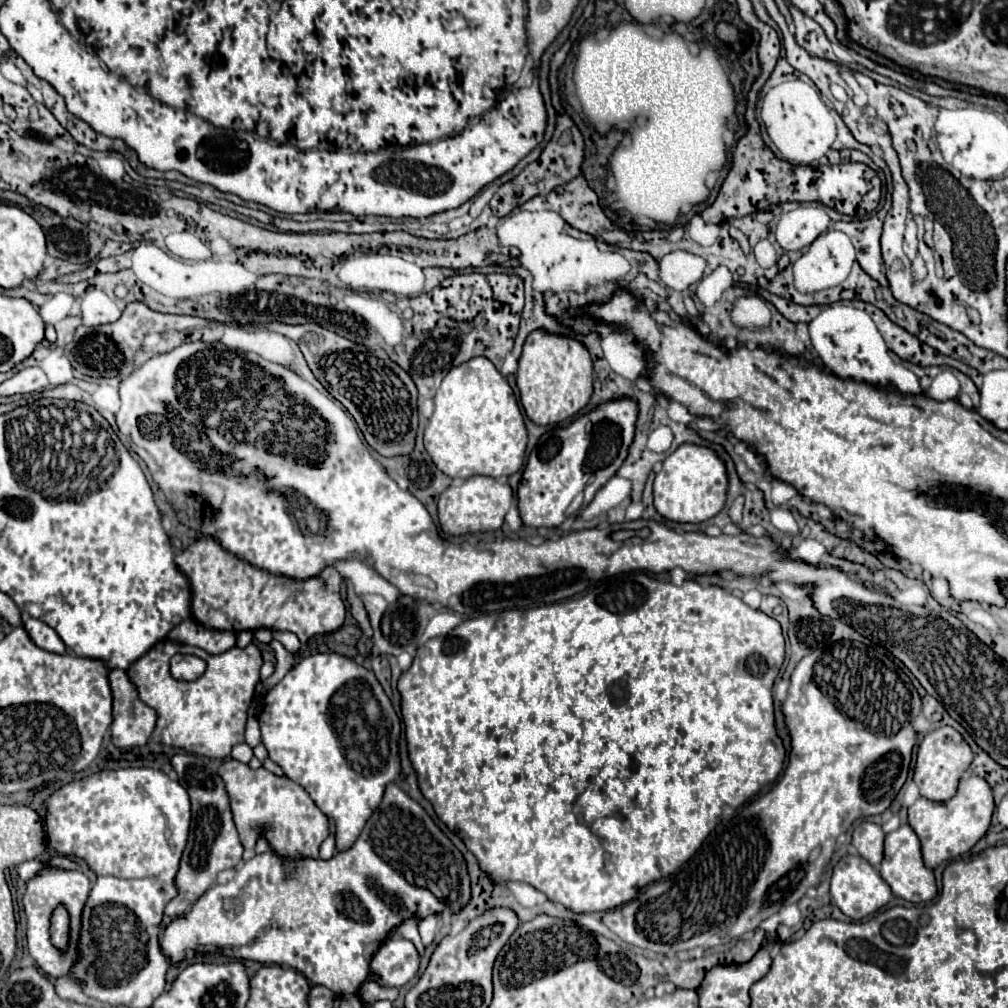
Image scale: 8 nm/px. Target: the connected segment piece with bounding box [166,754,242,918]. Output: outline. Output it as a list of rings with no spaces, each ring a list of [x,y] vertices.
[[[176,754],[172,758],[172,766],[178,772],[178,782],[188,790],[188,796],[192,800],[192,826],[188,844],[184,848],[178,874],[174,878],[174,884],[178,888],[176,898],[172,898],[166,906],[166,916],[176,918],[186,914],[186,910],[196,902],[216,880],[216,876],[222,870],[234,868],[242,860],[242,846],[238,840],[238,832],[232,820],[230,812],[230,800],[228,792],[224,788],[224,780],[218,778],[218,774],[210,772],[202,756],[194,754]]]

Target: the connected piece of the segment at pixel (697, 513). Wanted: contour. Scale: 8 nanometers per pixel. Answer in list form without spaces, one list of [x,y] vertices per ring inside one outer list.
[[[680,444],[664,462],[654,480],[654,506],[672,522],[704,522],[716,516],[726,502],[728,474],[724,460],[708,446]]]

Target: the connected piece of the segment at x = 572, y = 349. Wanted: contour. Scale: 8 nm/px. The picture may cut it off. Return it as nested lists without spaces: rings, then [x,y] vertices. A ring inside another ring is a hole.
[[[542,328],[528,334],[518,360],[516,384],[526,416],[536,424],[556,424],[580,412],[592,396],[592,358],[586,346],[562,334],[550,334]]]

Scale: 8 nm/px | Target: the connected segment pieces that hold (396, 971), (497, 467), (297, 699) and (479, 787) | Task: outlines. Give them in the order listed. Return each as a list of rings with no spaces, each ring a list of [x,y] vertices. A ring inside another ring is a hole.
[[[392,936],[374,954],[370,962],[370,970],[380,976],[378,978],[380,986],[400,988],[416,976],[418,952],[410,940]]]
[[[472,358],[456,368],[452,368],[442,380],[434,396],[434,414],[424,430],[424,446],[432,456],[432,462],[450,478],[470,478],[474,474],[484,474],[492,478],[510,476],[520,470],[526,450],[526,426],[520,414],[518,402],[506,378],[496,370],[488,358]]]
[[[342,654],[308,656],[264,694],[258,722],[262,744],[266,746],[270,760],[274,760],[290,780],[300,784],[316,806],[334,820],[336,850],[346,852],[360,836],[366,820],[378,808],[386,784],[400,774],[398,740],[402,724],[374,672]]]
[[[644,572],[618,574],[614,578],[602,580],[594,590],[590,590],[588,594],[584,594],[580,598],[562,600],[562,602],[554,602],[554,604],[538,606],[538,608],[530,608],[530,610],[508,610],[508,612],[500,612],[500,614],[488,614],[488,616],[464,620],[450,634],[432,638],[424,646],[420,646],[416,650],[416,656],[414,656],[414,662],[412,662],[410,670],[402,672],[402,676],[398,680],[398,690],[400,690],[400,696],[402,696],[402,718],[404,718],[404,724],[406,724],[408,754],[410,754],[410,760],[412,760],[414,770],[418,772],[420,790],[432,802],[438,818],[442,822],[446,822],[448,828],[454,828],[454,832],[464,840],[464,844],[468,846],[468,850],[478,858],[480,868],[484,868],[484,872],[488,872],[496,882],[518,880],[518,882],[532,884],[534,888],[538,888],[540,892],[544,892],[552,902],[564,904],[572,912],[606,912],[610,908],[616,908],[620,904],[630,902],[638,894],[638,890],[644,888],[648,882],[660,880],[666,874],[676,872],[686,860],[690,860],[694,856],[694,852],[698,851],[710,832],[714,830],[714,826],[716,826],[716,822],[718,822],[724,806],[740,808],[762,786],[766,786],[766,784],[770,784],[770,782],[776,780],[776,776],[782,770],[784,758],[786,758],[786,748],[780,744],[782,740],[778,738],[776,724],[774,724],[772,684],[774,684],[774,680],[778,676],[778,670],[780,670],[780,666],[784,662],[784,657],[785,640],[778,620],[774,620],[772,616],[768,616],[768,614],[764,614],[760,610],[752,610],[750,606],[746,606],[742,602],[742,598],[734,596],[728,590],[724,590],[720,586],[700,586],[694,580],[684,580],[682,586],[674,586],[670,582],[654,580],[654,578],[646,576]]]

